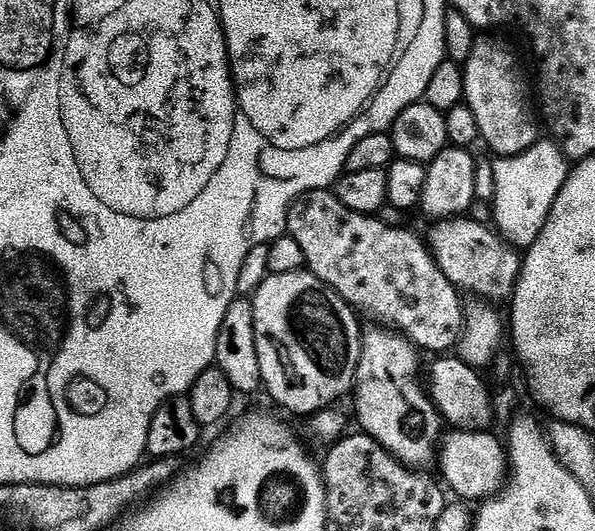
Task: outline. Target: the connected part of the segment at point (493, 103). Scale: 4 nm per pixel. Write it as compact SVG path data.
M478 41L470 49L470 58L464 61L465 104L476 115L478 136L498 157L515 157L540 140L538 125L534 122L536 109L530 106L532 89L526 86L526 77L510 49L498 41Z

